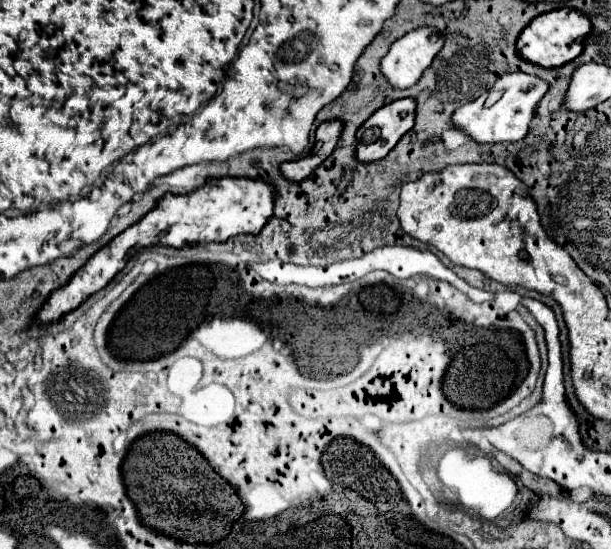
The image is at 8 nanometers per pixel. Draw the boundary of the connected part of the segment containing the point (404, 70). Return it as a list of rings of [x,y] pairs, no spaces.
[[[421,27],[409,31],[397,39],[381,59],[381,75],[393,89],[407,89],[419,81],[441,47],[443,37],[435,29]]]

